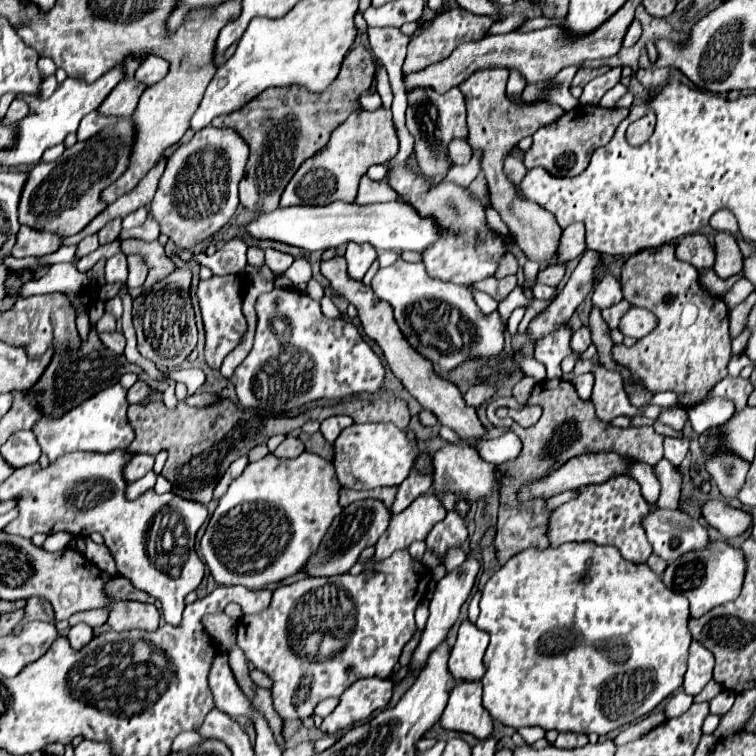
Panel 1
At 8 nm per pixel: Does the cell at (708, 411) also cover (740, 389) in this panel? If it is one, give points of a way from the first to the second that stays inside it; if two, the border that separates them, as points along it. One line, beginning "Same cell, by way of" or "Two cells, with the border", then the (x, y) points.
Two cells, with the border (701, 402), (707, 402), (707, 400), (712, 400), (715, 398), (730, 400), (734, 404), (735, 413)

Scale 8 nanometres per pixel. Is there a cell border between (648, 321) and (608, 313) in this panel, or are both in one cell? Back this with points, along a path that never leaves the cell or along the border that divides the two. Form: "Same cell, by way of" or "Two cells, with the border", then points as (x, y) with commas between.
Two cells, with the border (618, 328), (621, 318), (627, 315), (628, 309), (631, 309), (632, 306)

